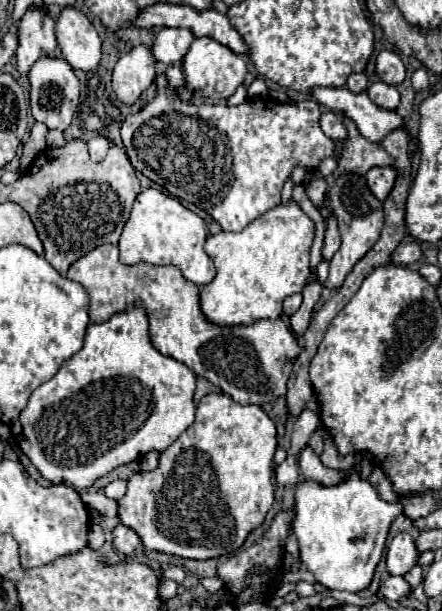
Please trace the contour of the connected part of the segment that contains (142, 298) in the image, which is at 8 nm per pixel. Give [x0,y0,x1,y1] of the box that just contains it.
[67,244,301,406]

